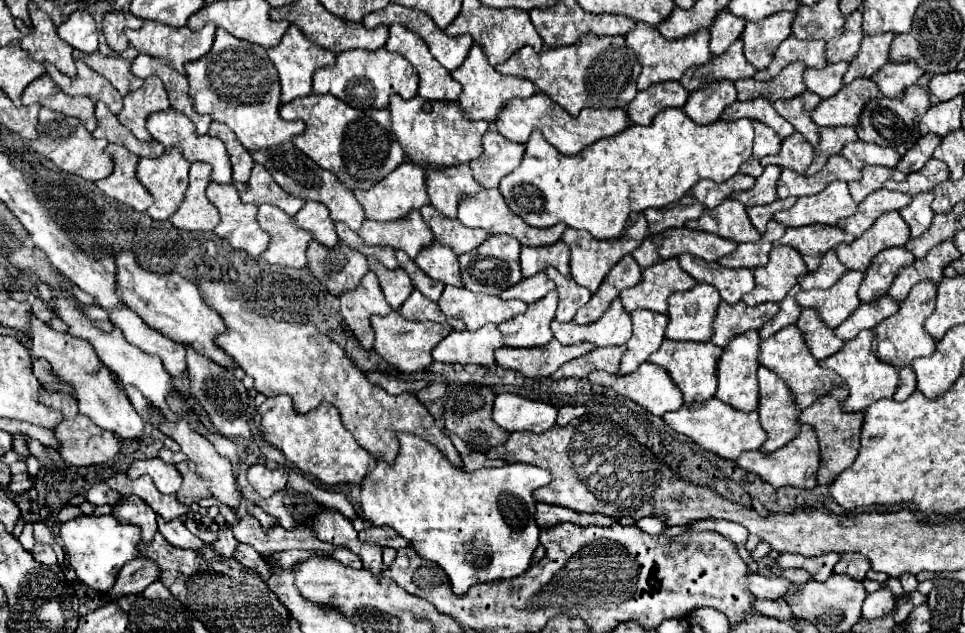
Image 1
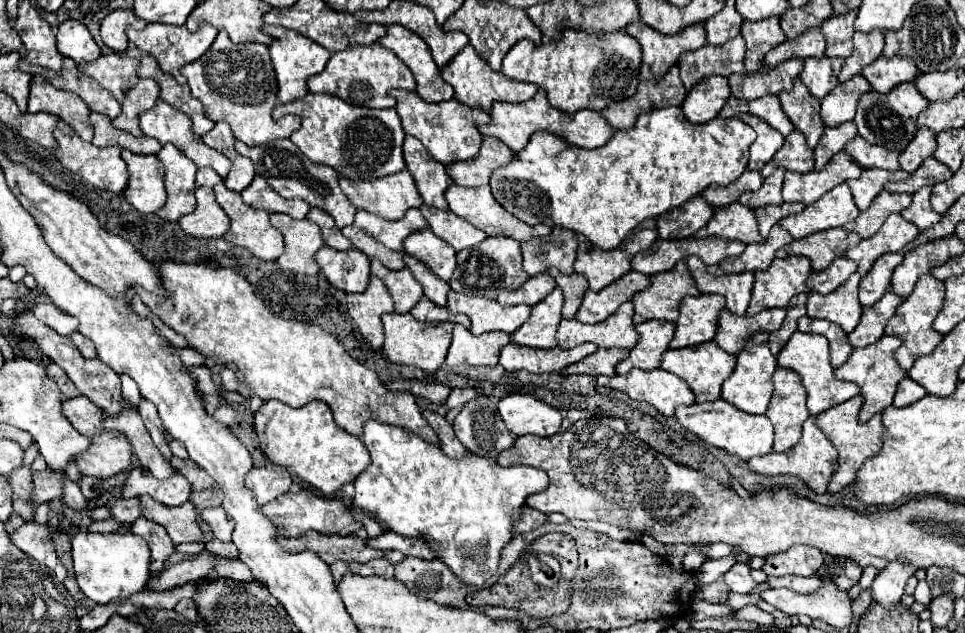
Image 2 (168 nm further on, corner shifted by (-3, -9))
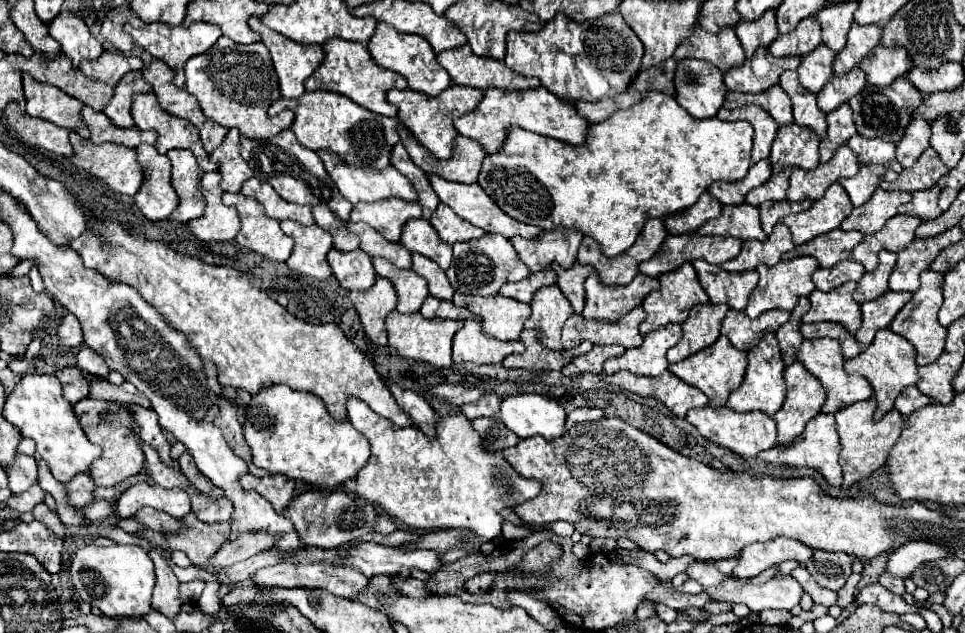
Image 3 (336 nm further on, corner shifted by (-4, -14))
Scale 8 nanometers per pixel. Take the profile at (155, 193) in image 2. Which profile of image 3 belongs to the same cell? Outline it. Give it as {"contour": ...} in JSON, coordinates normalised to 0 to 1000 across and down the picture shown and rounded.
{"contour":[[[145,227],[143,231],[143,256],[149,269],[149,288],[141,306],[141,325],[147,332],[147,338],[153,348],[172,348],[184,325],[184,310],[176,291],[176,256],[170,243],[166,243],[160,231],[155,227]]]}

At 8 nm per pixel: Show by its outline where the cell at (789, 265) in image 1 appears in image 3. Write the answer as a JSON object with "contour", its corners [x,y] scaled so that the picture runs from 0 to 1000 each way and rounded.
{"contour":[[[839,404],[812,411],[812,414],[806,414],[804,420],[785,420],[783,427],[788,430],[788,445],[781,455],[781,461],[777,464],[777,477],[775,477],[771,493],[777,502],[785,502],[790,493],[802,490],[802,487],[821,490],[829,468],[837,468],[841,458],[846,458],[844,445],[841,445],[841,433],[844,433],[846,423],[848,423],[848,414],[841,411]]]}

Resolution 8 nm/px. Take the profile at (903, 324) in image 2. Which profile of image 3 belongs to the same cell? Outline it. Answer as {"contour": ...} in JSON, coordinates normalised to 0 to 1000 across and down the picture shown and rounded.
{"contour":[[[958,427],[955,436],[953,436],[953,455],[945,464],[945,474],[935,483],[935,490],[928,496],[928,502],[924,506],[922,512],[922,521],[937,531],[939,537],[943,537],[951,556],[949,569],[951,569],[951,578],[958,578],[958,575],[964,575],[968,572],[976,553],[978,553],[978,537],[980,537],[980,518],[974,515],[972,509],[972,490],[976,483],[976,445],[978,445],[978,436],[974,430],[966,430],[966,427]]]}

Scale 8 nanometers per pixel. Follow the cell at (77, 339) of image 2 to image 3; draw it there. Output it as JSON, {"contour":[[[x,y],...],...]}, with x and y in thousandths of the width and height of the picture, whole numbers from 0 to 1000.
{"contour":[[[85,547],[83,550],[83,556],[81,556],[81,562],[79,562],[79,569],[81,569],[81,578],[85,581],[85,585],[89,585],[89,588],[93,588],[93,591],[97,591],[97,594],[112,594],[112,578],[110,578],[110,572],[108,572],[108,566],[104,566],[102,559],[99,559],[99,553],[95,553],[95,550],[91,550],[91,547]]]}

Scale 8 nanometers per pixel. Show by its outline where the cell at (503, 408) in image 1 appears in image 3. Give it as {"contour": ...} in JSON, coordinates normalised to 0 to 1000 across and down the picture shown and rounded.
{"contour":[[[537,622],[522,629],[518,638],[518,664],[539,692],[560,686],[566,695],[574,695],[587,682],[584,645],[576,632],[560,622]]]}

